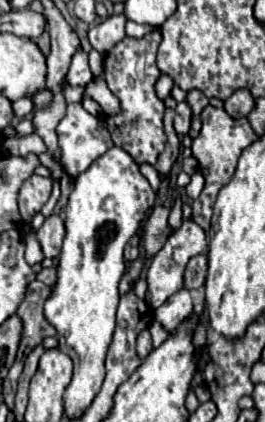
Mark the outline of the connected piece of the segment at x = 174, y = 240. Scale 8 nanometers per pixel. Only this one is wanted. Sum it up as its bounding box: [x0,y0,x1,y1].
[146,220,208,308]

